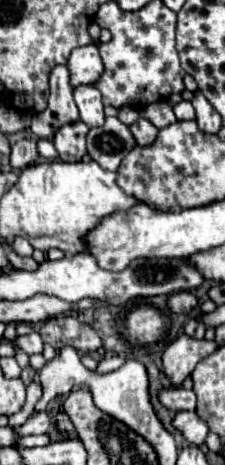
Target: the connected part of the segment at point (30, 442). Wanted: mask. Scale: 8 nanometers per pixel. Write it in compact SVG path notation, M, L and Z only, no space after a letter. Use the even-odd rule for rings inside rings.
M42 434L42 436L26 436L26 438L18 438L18 442L16 442L16 446L22 446L22 448L32 448L32 446L46 446L46 444L50 444L50 438L46 436L46 434Z

